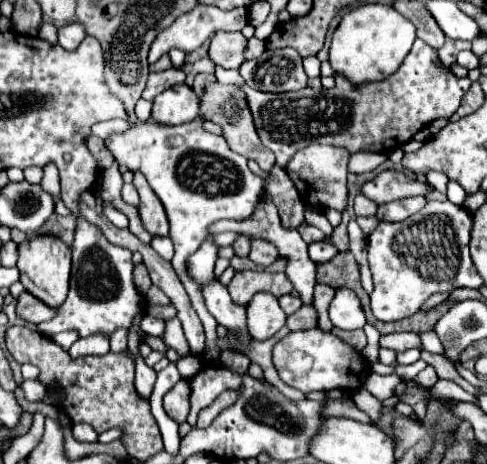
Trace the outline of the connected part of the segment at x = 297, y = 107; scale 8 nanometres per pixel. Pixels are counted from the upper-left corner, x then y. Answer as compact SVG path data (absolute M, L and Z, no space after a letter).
M415 40L411 52L407 54L405 62L401 64L401 68L395 74L391 74L379 82L365 82L361 86L347 82L347 78L339 74L339 76L335 76L335 88L331 88L331 90L325 90L325 88L313 90L313 88L305 86L303 90L297 90L297 92L267 94L267 92L251 90L245 84L245 80L241 78L239 70L219 70L219 68L217 68L217 80L221 84L233 84L243 90L247 106L253 114L255 130L257 130L263 146L267 146L275 154L279 166L285 166L295 152L299 152L301 148L305 148L309 144L341 146L341 148L347 148L351 154L359 152L359 150L391 152L395 146L403 146L405 142L409 142L413 138L413 134L419 132L421 128L425 128L429 122L433 122L437 118L449 118L451 114L455 114L455 110L461 104L463 94L471 86L471 80L457 78L453 72L443 72L439 66L435 66L437 60L439 60L437 52L431 46L427 46L423 40Z

